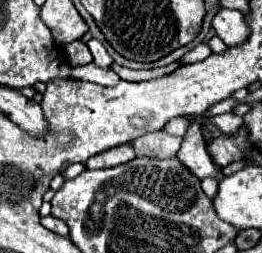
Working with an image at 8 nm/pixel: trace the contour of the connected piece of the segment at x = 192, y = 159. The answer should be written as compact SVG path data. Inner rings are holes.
M192 123L183 138L183 147L177 153L177 159L199 179L205 179L205 177L221 179L223 175L215 173L215 165L203 145L201 125Z

